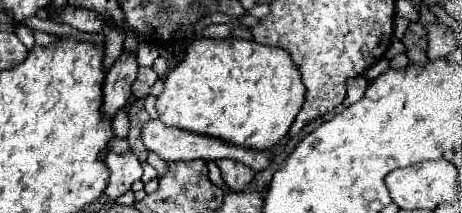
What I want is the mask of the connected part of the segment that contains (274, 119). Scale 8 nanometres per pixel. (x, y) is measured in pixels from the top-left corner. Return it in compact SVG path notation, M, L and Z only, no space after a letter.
M236 37L196 39L188 45L182 63L166 77L164 91L158 97L156 109L160 113L160 121L170 127L218 137L242 147L272 149L288 135L290 125L294 123L298 111L302 109L302 103L306 101L304 95L306 87L302 85L300 69L286 49Z

